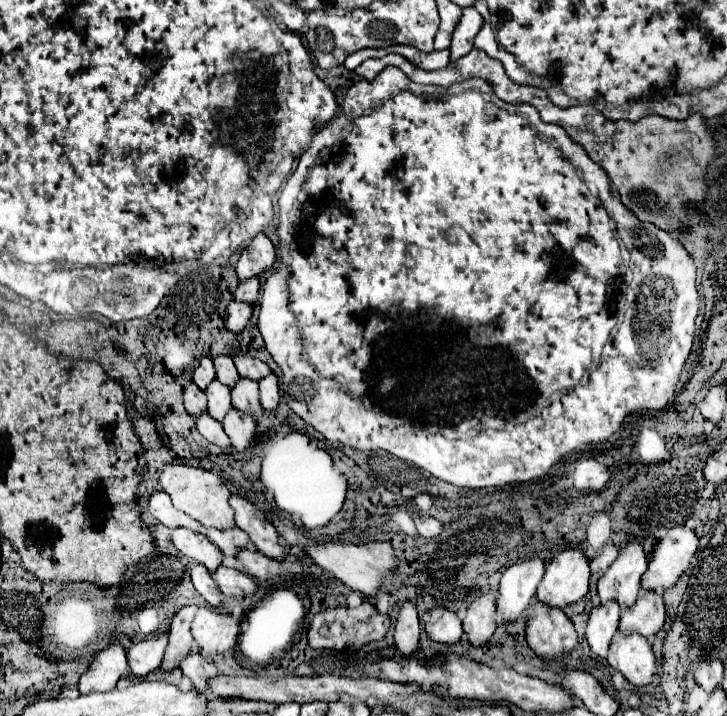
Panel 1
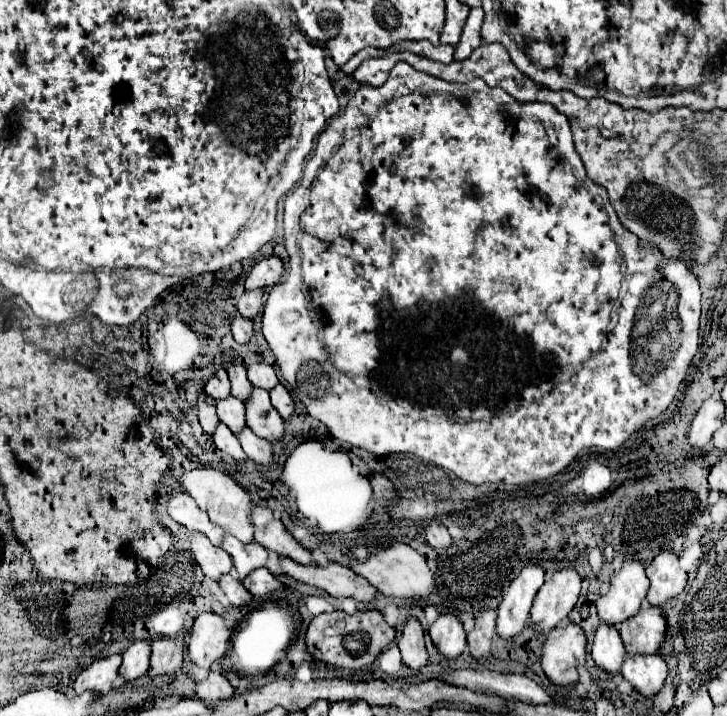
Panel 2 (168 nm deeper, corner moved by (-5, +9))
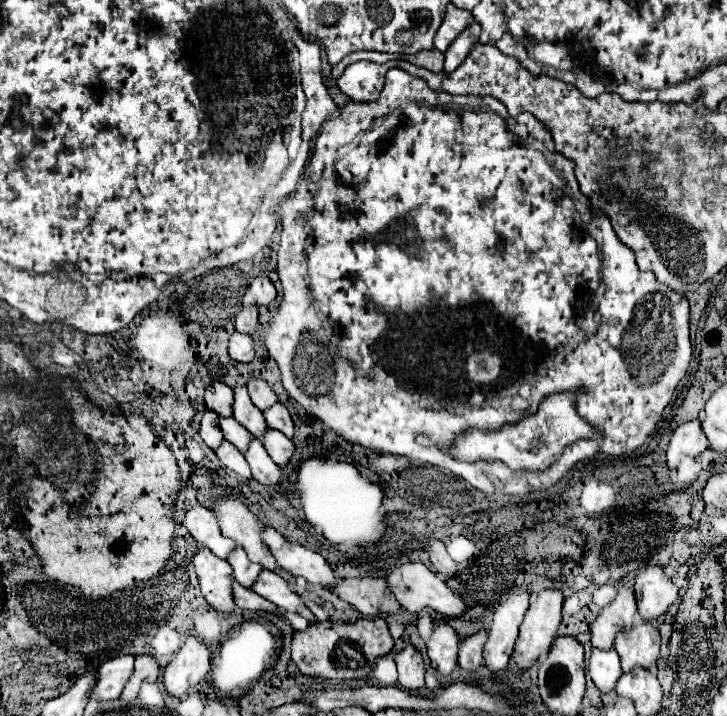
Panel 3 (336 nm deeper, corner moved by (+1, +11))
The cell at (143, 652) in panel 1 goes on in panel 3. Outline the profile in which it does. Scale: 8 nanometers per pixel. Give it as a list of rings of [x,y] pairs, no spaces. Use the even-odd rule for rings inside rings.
[[[117,655],[99,667],[99,679],[91,699],[117,699],[131,677],[135,655]]]

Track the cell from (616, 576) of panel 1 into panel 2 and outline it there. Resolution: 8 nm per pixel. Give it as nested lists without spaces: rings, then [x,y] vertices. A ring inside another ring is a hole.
[[[627,561],[611,577],[607,595],[601,595],[597,601],[599,619],[617,627],[625,619],[637,615],[647,595],[647,589],[649,579],[645,575],[645,565],[639,561]]]

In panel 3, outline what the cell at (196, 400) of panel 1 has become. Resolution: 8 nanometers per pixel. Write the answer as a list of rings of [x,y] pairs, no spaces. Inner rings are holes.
[[[205,411],[203,419],[201,419],[201,427],[199,427],[199,435],[201,439],[207,443],[207,447],[217,449],[223,441],[221,429],[219,429],[219,415],[215,411]]]

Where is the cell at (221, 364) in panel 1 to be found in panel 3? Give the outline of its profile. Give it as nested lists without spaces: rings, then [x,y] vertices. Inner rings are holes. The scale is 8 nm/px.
[[[237,385],[235,387],[235,401],[233,401],[233,417],[257,439],[261,439],[263,429],[267,427],[263,413],[251,403],[247,387],[245,385]]]

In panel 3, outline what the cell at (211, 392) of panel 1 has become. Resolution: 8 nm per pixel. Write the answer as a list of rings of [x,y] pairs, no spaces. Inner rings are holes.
[[[219,417],[219,427],[223,431],[223,437],[233,443],[241,453],[245,453],[251,433],[235,417]]]

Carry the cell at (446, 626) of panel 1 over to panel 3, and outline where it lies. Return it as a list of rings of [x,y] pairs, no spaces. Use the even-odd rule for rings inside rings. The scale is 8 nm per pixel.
[[[447,623],[437,625],[427,641],[427,655],[433,669],[437,669],[441,675],[449,675],[457,667],[457,653],[459,653],[457,633]]]

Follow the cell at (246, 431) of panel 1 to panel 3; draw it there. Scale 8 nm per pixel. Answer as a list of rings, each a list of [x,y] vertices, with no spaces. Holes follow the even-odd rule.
[[[251,439],[247,451],[245,451],[245,459],[251,467],[251,473],[253,477],[263,483],[263,485],[275,485],[279,479],[281,479],[281,471],[279,467],[271,461],[269,453],[265,451],[263,443],[259,439]]]

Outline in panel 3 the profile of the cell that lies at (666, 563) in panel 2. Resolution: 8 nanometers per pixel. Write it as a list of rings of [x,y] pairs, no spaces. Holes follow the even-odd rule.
[[[645,567],[635,579],[635,593],[639,615],[645,621],[659,619],[679,597],[663,567]]]

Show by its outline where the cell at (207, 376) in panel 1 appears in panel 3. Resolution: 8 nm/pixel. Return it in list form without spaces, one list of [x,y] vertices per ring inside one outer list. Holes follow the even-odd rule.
[[[213,381],[205,391],[207,409],[215,411],[221,417],[231,415],[231,401],[233,401],[233,389],[221,381]]]

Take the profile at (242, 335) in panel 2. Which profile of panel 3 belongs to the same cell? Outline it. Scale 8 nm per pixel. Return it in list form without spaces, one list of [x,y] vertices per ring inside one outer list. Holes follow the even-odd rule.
[[[233,331],[231,339],[229,339],[229,355],[231,355],[231,359],[241,361],[241,363],[251,361],[253,355],[255,355],[253,353],[253,339],[251,339],[251,335]]]

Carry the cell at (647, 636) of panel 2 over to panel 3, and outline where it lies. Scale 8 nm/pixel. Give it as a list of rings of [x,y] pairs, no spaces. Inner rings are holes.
[[[637,621],[631,629],[619,633],[613,643],[621,657],[623,671],[631,671],[633,667],[653,667],[659,659],[659,645],[659,629],[649,621]]]

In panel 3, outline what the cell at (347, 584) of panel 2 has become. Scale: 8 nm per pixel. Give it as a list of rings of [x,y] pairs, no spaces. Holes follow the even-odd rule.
[[[363,577],[363,579],[337,579],[333,593],[353,605],[365,617],[379,617],[399,611],[395,597],[387,591],[385,579]]]

